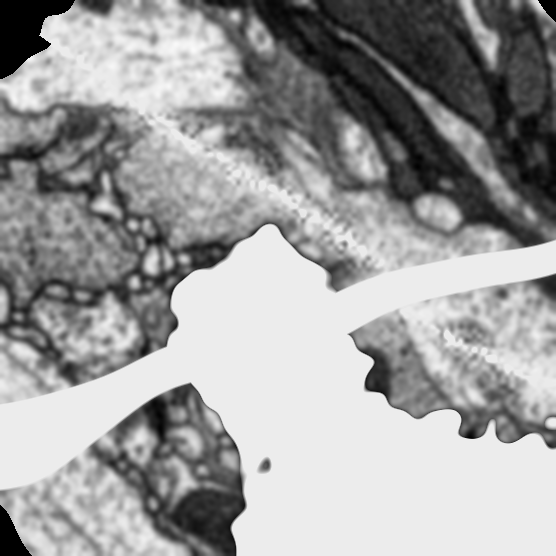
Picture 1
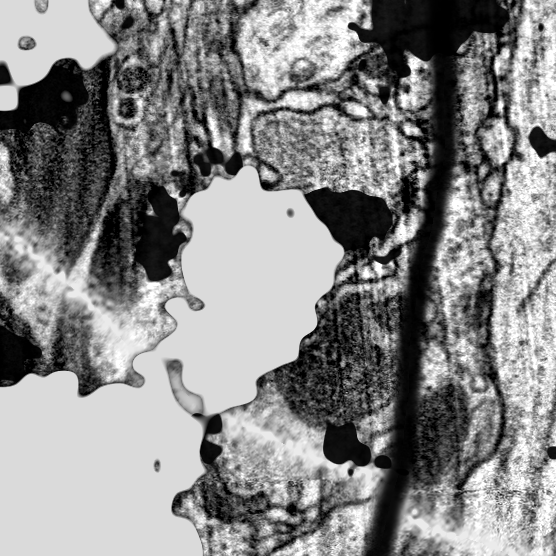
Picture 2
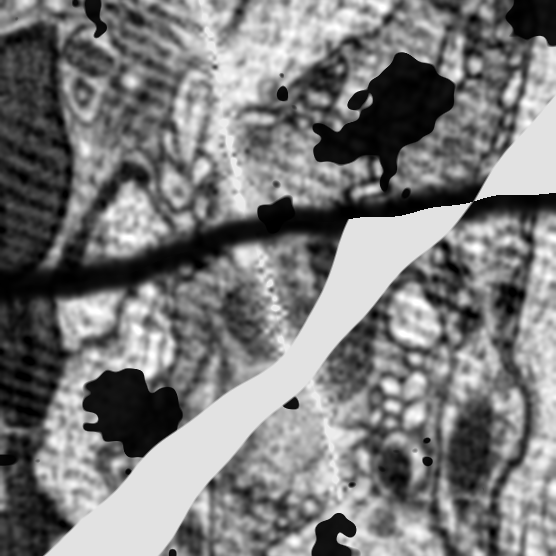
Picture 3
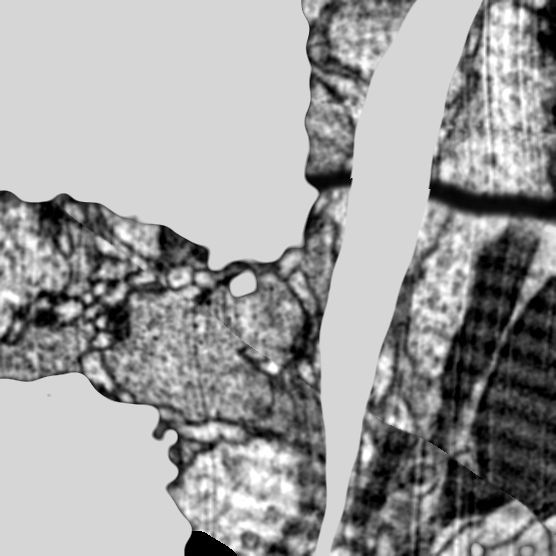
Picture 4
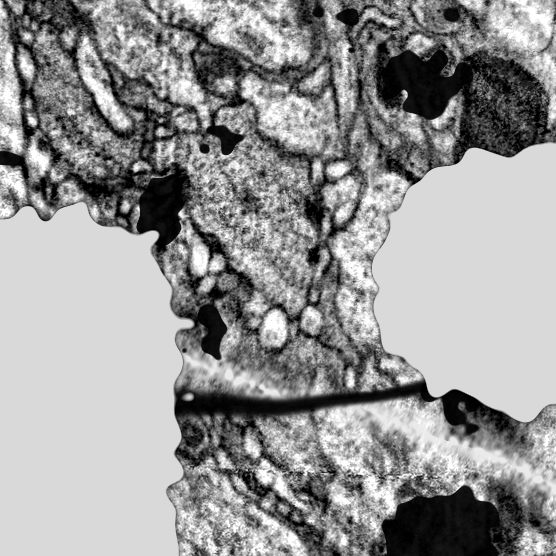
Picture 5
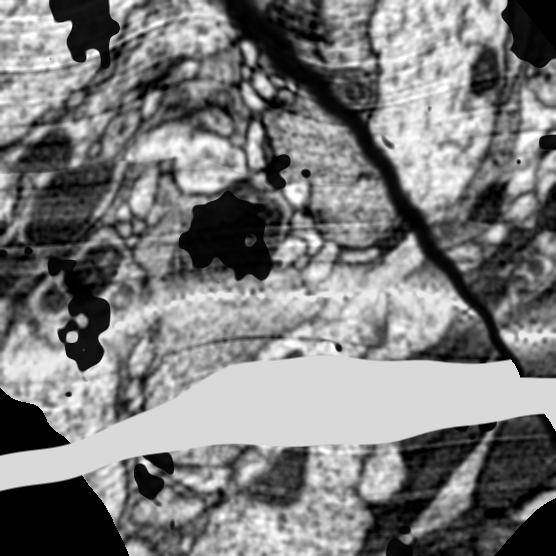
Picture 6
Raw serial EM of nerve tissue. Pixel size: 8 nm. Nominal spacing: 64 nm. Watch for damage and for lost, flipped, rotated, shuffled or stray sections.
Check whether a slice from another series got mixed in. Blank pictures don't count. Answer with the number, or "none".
none

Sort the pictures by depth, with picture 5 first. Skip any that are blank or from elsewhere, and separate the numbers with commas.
5, 3, 2, 4, 6, 1

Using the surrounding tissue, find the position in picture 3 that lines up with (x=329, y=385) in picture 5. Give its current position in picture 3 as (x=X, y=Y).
(x=191, y=316)

